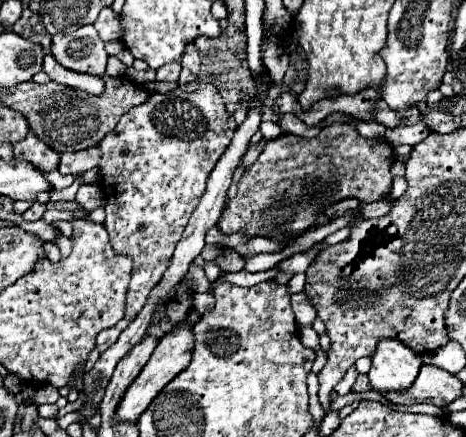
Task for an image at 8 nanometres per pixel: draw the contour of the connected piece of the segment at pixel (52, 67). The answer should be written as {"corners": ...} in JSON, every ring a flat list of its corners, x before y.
{"corners":[[51,53,45,55,43,59,43,71,51,77,51,81,73,87,73,89,81,89,81,91,89,91,93,95,101,95,103,91,103,79,95,77,95,75,85,75,85,73,75,73,69,71,65,67,61,67]]}

